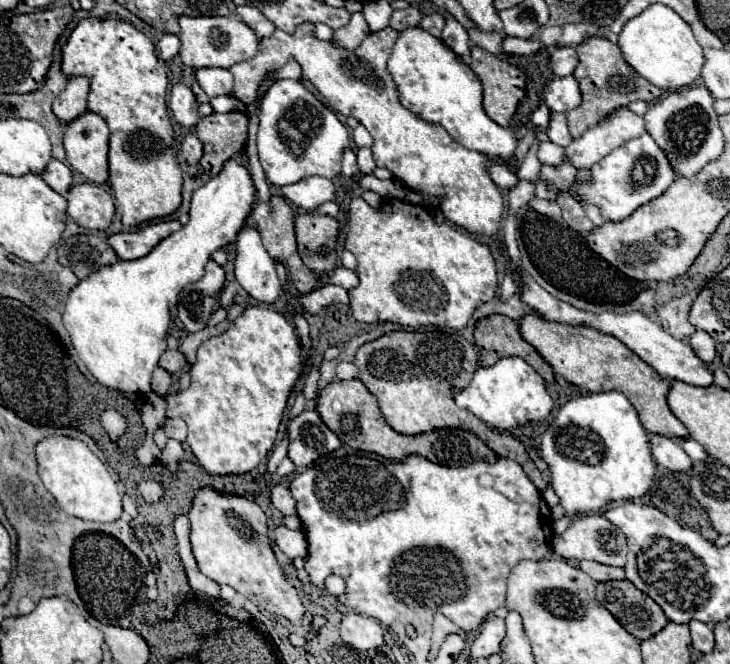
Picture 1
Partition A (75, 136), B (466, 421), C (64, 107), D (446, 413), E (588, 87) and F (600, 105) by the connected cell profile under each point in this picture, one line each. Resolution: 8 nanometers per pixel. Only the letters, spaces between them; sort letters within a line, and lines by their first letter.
A
B D
C
E F

